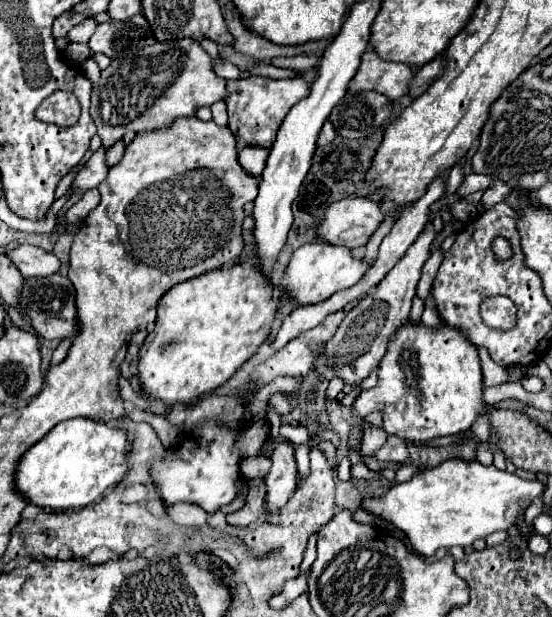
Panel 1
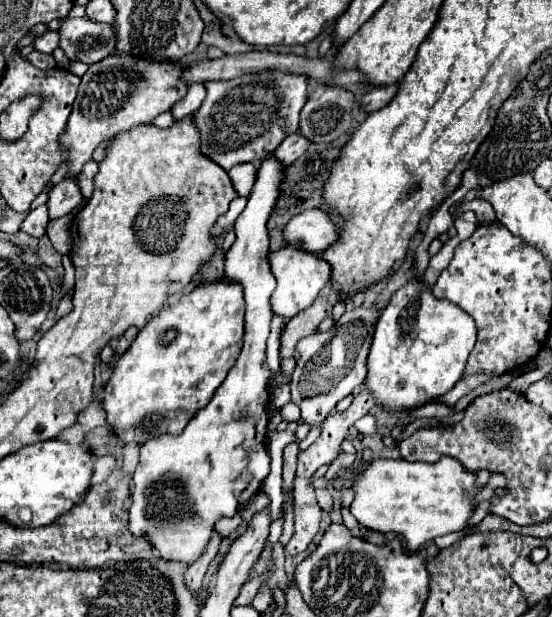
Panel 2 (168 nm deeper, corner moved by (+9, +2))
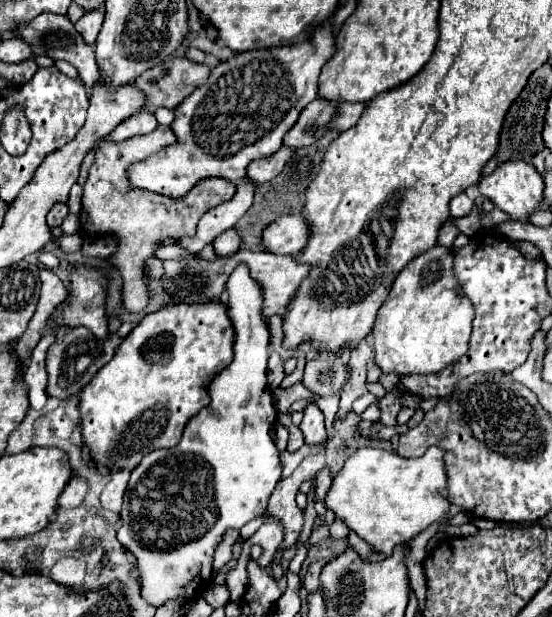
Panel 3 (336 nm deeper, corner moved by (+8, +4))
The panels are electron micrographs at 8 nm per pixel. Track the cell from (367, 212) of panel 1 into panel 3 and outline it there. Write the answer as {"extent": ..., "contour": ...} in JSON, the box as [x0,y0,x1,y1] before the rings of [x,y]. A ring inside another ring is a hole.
{"extent":[263,214,311,254],"contour":[[[297,214],[297,216],[281,216],[281,220],[275,220],[265,228],[263,232],[263,246],[269,252],[275,254],[299,254],[311,236],[311,228],[307,220]]]}

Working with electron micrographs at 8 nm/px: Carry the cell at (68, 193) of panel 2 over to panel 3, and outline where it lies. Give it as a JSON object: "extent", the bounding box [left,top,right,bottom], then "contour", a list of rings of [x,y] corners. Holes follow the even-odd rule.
{"extent":[47,202,69,228],"contour":[[[65,202],[55,204],[55,206],[49,210],[49,214],[47,214],[47,224],[49,224],[51,228],[53,228],[53,226],[61,226],[61,222],[65,220],[67,214],[69,214],[69,208],[67,208]]]}

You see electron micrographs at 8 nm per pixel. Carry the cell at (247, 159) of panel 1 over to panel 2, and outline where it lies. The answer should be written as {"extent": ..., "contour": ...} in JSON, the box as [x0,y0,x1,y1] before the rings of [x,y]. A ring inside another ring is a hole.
{"extent":[228,162,256,196],"contour":[[[250,162],[248,164],[238,164],[228,174],[234,182],[234,188],[240,192],[240,196],[250,196],[254,180],[256,180],[256,168]]]}

